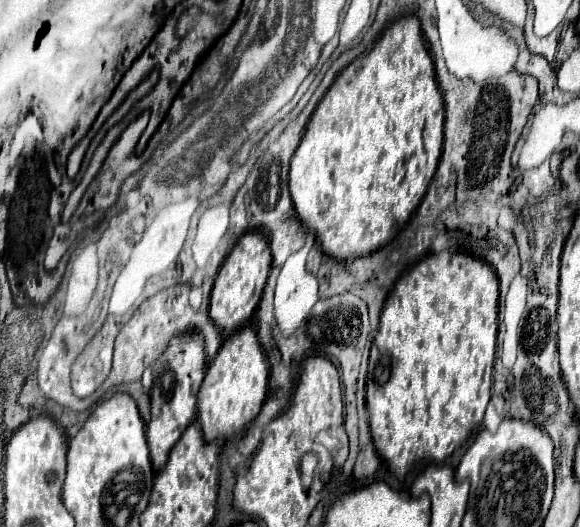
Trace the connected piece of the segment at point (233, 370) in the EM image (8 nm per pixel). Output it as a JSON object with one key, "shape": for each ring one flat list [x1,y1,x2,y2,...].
{"shape":[[244,326,228,336,208,366,206,378,198,394,198,422,206,440,230,438,244,430,260,412,268,388,268,362,258,334,252,326]]}

